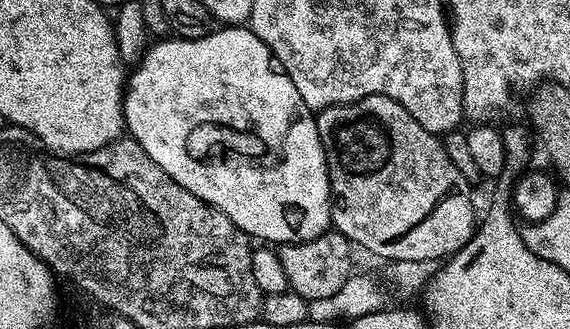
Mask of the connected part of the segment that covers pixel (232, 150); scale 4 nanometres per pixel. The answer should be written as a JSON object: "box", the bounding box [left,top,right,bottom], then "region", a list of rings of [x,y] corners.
{"box":[124,24,332,244],"region":[[[228,24],[223,28],[213,29],[205,38],[157,41],[149,45],[144,57],[133,70],[136,71],[133,74],[131,71],[124,92],[124,124],[127,133],[144,149],[146,156],[150,156],[150,160],[154,160],[154,164],[158,164],[158,168],[162,168],[162,172],[169,174],[178,185],[194,192],[194,196],[209,202],[214,208],[218,208],[245,234],[253,239],[265,238],[268,241],[265,243],[268,244],[309,242],[332,226],[332,189],[322,140],[316,131],[316,114],[306,104],[306,100],[302,100],[302,92],[294,88],[294,80],[290,80],[288,74],[274,65],[267,44],[247,25]]]}

